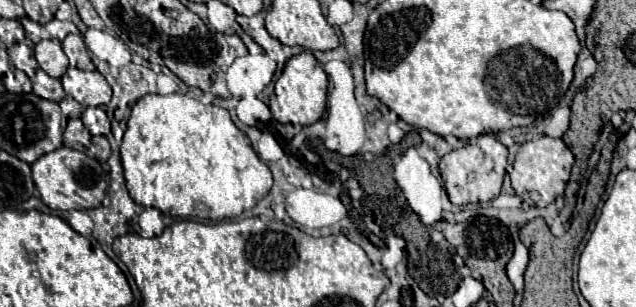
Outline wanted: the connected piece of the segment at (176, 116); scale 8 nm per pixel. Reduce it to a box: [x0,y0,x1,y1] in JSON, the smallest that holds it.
[121,94,273,218]

